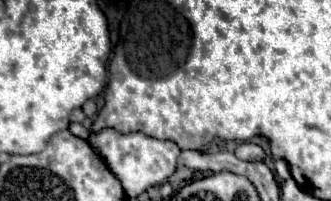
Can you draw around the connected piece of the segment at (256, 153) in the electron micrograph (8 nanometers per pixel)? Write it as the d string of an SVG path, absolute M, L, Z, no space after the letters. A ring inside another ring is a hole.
M240 143L234 151L234 155L242 161L262 161L264 159L264 151L254 145L254 143Z

